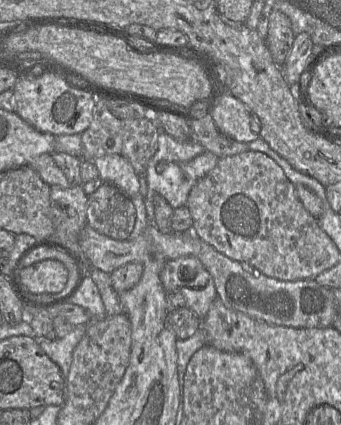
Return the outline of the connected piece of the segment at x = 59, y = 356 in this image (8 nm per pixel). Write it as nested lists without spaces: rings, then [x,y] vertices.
[[[88,324],[77,325],[66,336],[62,338],[57,338],[53,341],[48,340],[46,338],[37,338],[39,339],[40,348],[59,368],[61,377],[63,378],[63,382],[64,382],[64,399],[65,399],[66,381],[67,381],[67,376],[68,376],[69,368],[70,368],[71,361],[72,361],[73,350],[75,349],[77,344],[80,342],[82,337],[84,336],[87,330],[87,327],[88,327]]]

